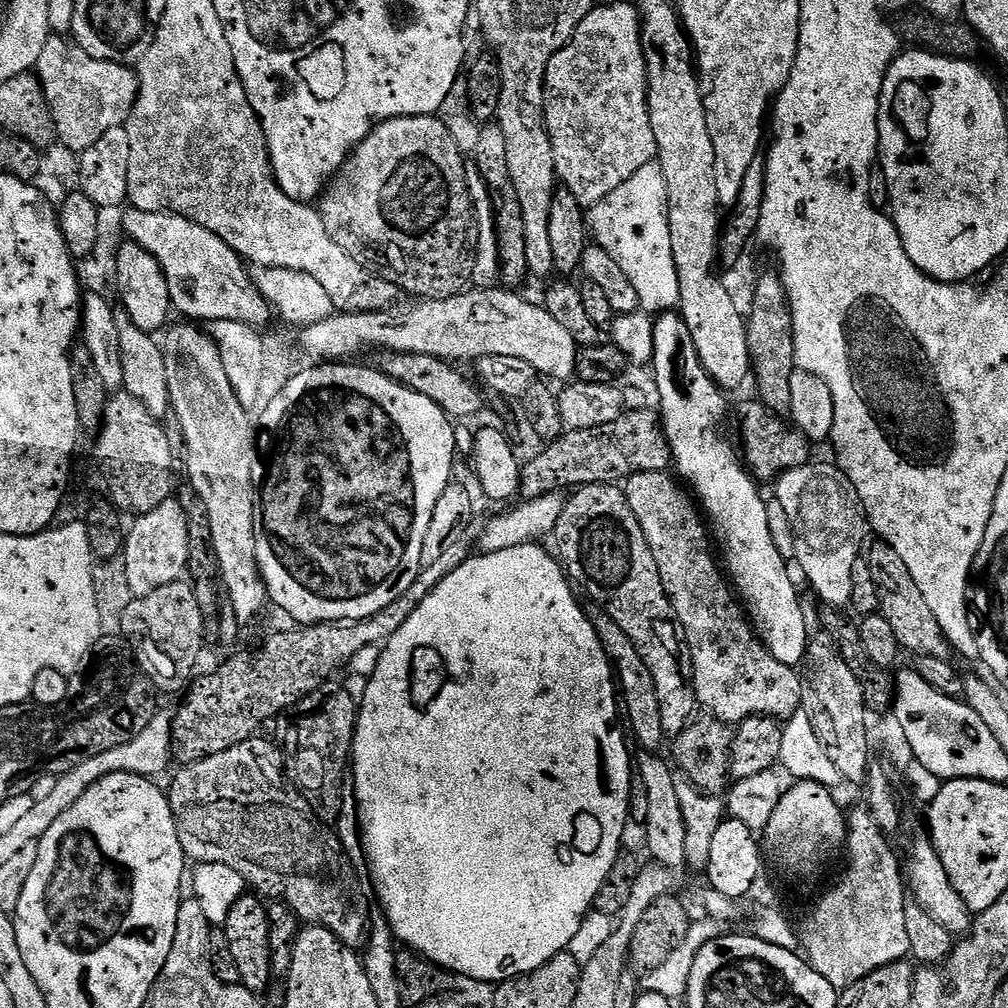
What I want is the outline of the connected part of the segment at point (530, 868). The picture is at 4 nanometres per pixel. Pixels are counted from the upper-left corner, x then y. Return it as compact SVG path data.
M533 542L514 546L510 550L476 554L466 561L458 570L454 570L444 581L437 586L428 597L406 618L406 622L383 645L384 653L364 688L364 700L359 701L356 713L356 732L352 735L352 751L350 753L350 788L356 798L356 815L358 817L358 831L362 853L368 859L368 872L372 875L372 884L376 887L376 896L384 907L383 919L391 929L393 937L405 949L419 952L438 967L445 968L447 972L455 972L469 981L485 980L489 986L501 980L512 980L515 976L524 976L528 972L538 970L550 958L559 952L565 951L568 943L578 934L578 926L582 926L584 917L593 911L598 890L602 890L602 882L606 882L606 874L610 874L610 866L622 854L620 839L624 836L624 827L628 824L628 791L634 784L634 760L628 757L628 748L624 745L624 736L616 732L616 712L618 716L618 688L614 683L612 665L608 663L606 654L602 650L602 642L598 642L598 632L586 618L581 601L576 601L573 585L562 567L561 561L551 551L540 548L539 543Z

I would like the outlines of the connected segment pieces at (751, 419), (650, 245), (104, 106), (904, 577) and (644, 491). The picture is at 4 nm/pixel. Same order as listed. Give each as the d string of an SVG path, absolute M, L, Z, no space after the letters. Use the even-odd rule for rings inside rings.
M751 398L740 408L740 440L742 459L752 477L757 482L775 481L784 472L809 463L813 459L813 445L799 428L793 426L787 419L775 416L765 408L759 399Z
M659 163L642 166L614 194L606 194L597 204L587 209L586 219L591 239L610 258L622 266L622 274L630 280L630 286L638 292L640 308L652 314L657 311L656 292L678 293L678 270L674 266L674 254L670 246L670 222L668 221L668 195L666 182Z
M56 39L48 40L34 70L48 107L52 110L57 137L70 151L82 154L106 130L121 127L127 121L138 87L136 73L120 62L105 63L104 85L99 80L98 62L94 58L71 43L61 44ZM88 68L92 69L88 72Z
M876 542L876 545L870 548L867 549L866 559L870 566L870 574L874 578L874 586L878 590L880 599L878 612L879 615L884 615L893 638L906 651L912 652L913 657L930 656L949 659L954 649L945 638L942 626L938 626L938 618L934 618L934 610L930 610L926 598L922 598L922 590L918 590L918 582L910 578L910 570L906 570L906 562L902 562L902 557L889 544Z
M639 472L623 481L622 487L630 510L634 510L634 518L638 518L642 526L642 534L646 534L654 562L658 562L658 574L662 578L664 592L672 603L672 614L690 657L690 683L696 692L697 705L729 726L735 726L751 716L791 718L802 708L799 671L791 664L778 662L778 658L774 658L774 654L770 654L770 650L760 641L759 635L746 619L745 609L738 603L717 557L708 553L710 532L698 508L696 513L692 505L693 497L670 477L668 472Z

